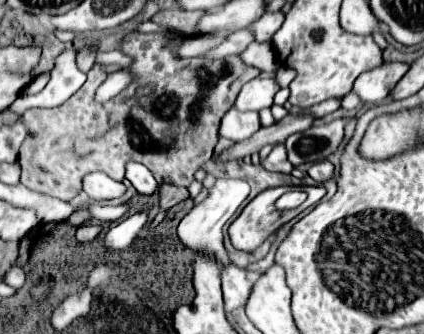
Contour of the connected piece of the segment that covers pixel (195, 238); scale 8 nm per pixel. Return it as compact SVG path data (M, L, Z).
M217 179L215 187L209 189L209 197L201 203L195 205L179 223L177 233L179 239L185 247L189 247L193 253L197 255L205 255L205 257L213 257L215 261L219 261L223 265L223 269L227 269L231 265L229 253L223 245L223 227L235 217L235 213L241 209L243 201L249 197L249 183L247 181L239 181L239 179Z

